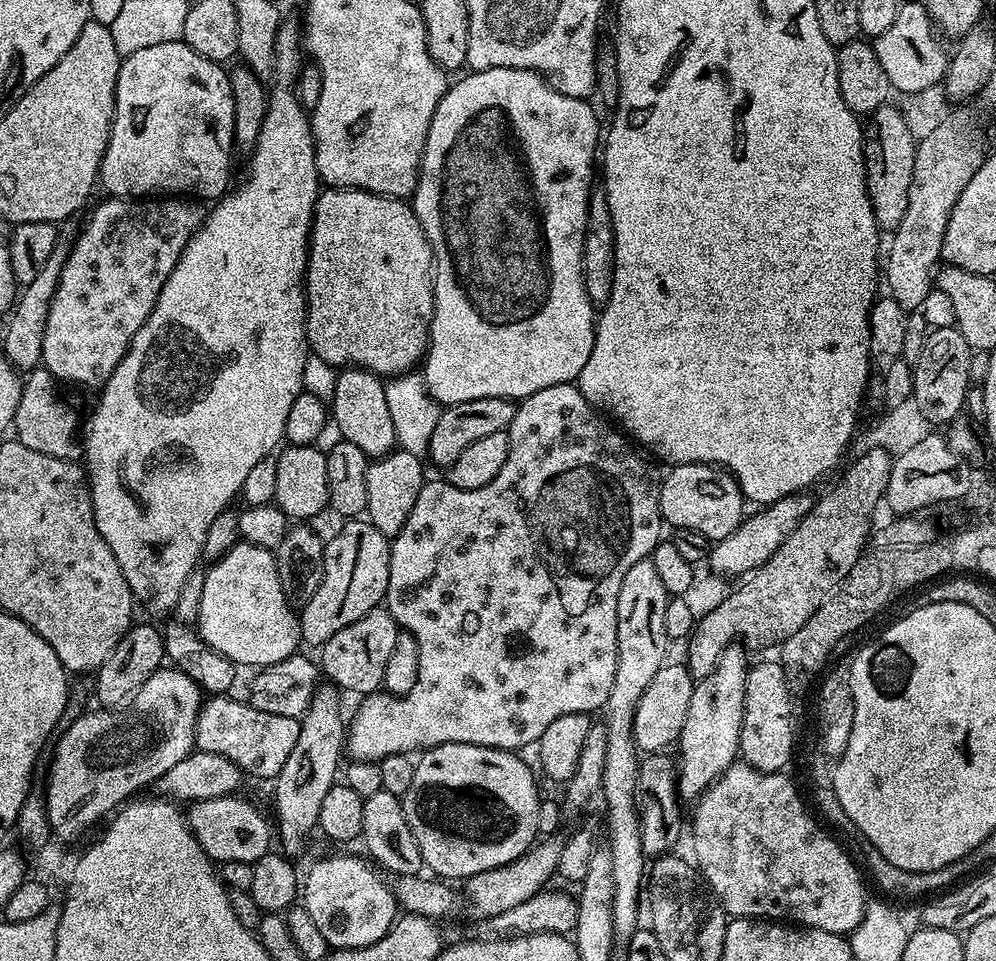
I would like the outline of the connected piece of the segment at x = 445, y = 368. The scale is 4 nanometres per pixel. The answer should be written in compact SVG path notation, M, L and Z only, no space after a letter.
M487 68L481 72L469 71L460 81L453 83L445 92L430 130L426 134L426 146L420 163L420 177L410 203L418 222L432 247L432 289L434 310L432 325L428 331L428 350L422 361L422 377L429 395L438 405L447 406L458 402L474 402L474 398L502 398L519 402L546 386L573 383L579 377L586 358L594 346L594 306L586 294L582 274L582 250L584 231L592 184L592 163L598 160L598 145L602 140L602 128L596 121L596 112L588 100L570 98L554 90L545 77L525 68Z

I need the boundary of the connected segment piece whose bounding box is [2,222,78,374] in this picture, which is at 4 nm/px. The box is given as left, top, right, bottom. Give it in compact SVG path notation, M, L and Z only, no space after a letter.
M72 222L65 223L59 229L50 258L46 258L46 262L37 267L34 282L23 285L22 291L17 295L16 303L10 309L10 315L7 317L8 325L4 328L2 354L21 374L27 374L32 369L41 367L42 338L46 338L46 318L50 318L50 302L54 302L54 290L58 290L62 266L66 262L69 250L72 249L77 231L77 225L72 225Z

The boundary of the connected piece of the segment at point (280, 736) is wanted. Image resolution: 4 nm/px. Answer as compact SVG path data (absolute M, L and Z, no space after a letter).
M212 696L200 706L196 719L196 748L210 754L222 754L240 768L241 773L271 781L286 766L294 742L298 742L300 722L282 714L266 714L266 710L254 710L242 702L234 702L225 696Z

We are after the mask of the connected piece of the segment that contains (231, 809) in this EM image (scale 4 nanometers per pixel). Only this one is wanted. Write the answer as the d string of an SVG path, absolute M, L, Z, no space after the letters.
M240 794L223 796L222 798L206 798L194 800L187 805L186 819L192 833L196 836L198 846L202 846L208 859L217 865L226 862L246 862L252 864L258 858L270 851L274 832L270 820L263 816L248 800L243 800Z

